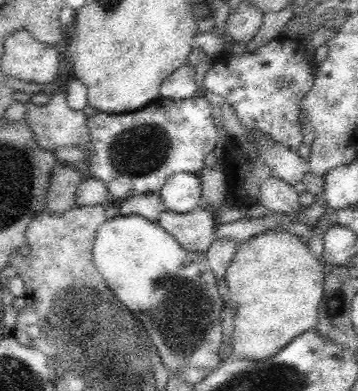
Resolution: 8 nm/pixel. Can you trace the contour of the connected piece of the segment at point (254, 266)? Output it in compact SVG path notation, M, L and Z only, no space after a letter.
M271 229L262 233L238 246L224 276L229 287L227 300L235 309L231 336L234 350L232 357L255 361L271 358L285 348L295 336L315 327L318 321L318 307L324 294L324 262L311 253L299 236L283 229Z

